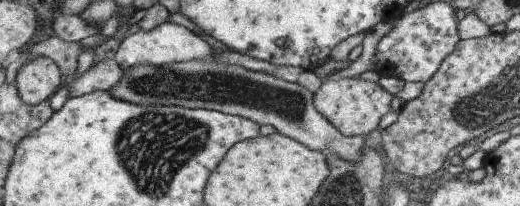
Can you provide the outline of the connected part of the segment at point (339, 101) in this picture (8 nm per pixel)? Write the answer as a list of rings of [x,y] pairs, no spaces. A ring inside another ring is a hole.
[[[328,78],[322,82],[315,93],[315,105],[328,118],[328,122],[345,137],[368,135],[379,126],[379,120],[390,111],[390,94],[380,88],[377,83],[371,83],[355,78]]]

